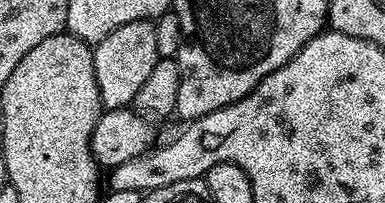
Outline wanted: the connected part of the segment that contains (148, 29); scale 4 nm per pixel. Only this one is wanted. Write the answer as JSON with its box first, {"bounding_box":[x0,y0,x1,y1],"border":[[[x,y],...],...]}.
{"bounding_box":[92,20,162,109],"border":[[[151,20],[126,22],[126,26],[110,30],[110,34],[106,34],[106,38],[99,40],[92,48],[94,78],[98,78],[98,94],[105,109],[129,107],[142,82],[146,82],[147,76],[154,71],[154,66],[162,58],[154,39],[155,29]]]}

